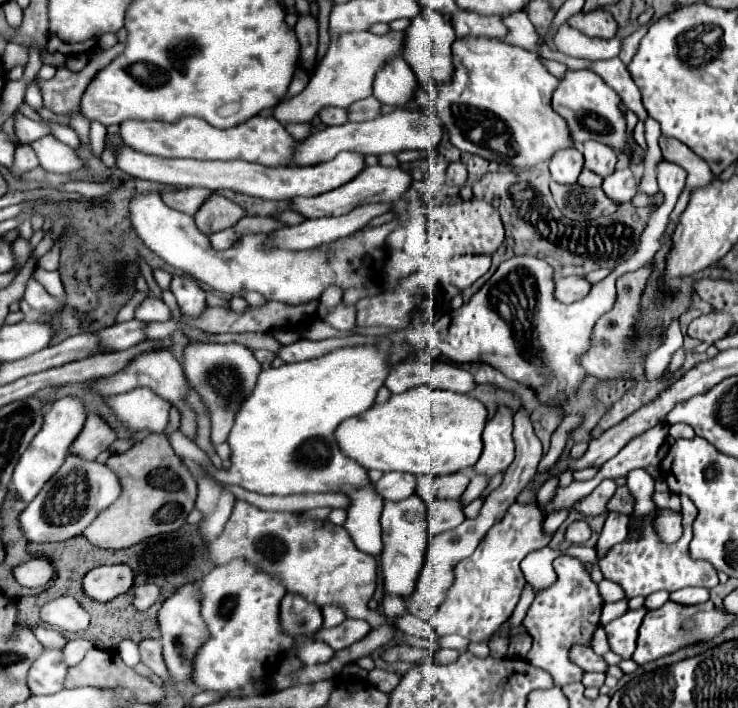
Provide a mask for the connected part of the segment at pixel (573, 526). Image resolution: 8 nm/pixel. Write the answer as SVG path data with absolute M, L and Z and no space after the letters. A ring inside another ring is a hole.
M574 521L568 525L564 539L570 543L584 543L590 537L590 527L584 521Z

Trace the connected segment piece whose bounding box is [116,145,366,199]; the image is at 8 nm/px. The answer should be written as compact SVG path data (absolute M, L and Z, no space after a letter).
M120 145L116 149L116 167L130 177L156 181L164 185L176 187L206 187L210 191L218 189L234 189L252 197L262 199L294 199L294 197L312 197L320 193L328 193L350 179L354 179L366 165L364 157L356 153L340 153L336 159L320 163L320 165L306 165L306 167L264 167L258 163L248 161L196 161L196 159L162 159L154 155L146 155L134 151L128 145Z

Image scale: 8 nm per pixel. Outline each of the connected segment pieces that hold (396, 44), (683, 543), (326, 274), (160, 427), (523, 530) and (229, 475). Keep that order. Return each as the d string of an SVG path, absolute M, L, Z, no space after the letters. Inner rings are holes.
M390 30L386 35L375 35L370 31L350 32L339 36L330 36L330 49L326 53L326 57L322 59L322 63L318 65L314 77L310 79L310 83L304 87L302 93L298 93L292 99L286 99L282 103L278 103L274 107L274 119L278 119L280 123L288 125L288 123L310 123L324 107L342 107L346 109L348 105L352 105L354 101L366 99L372 95L372 77L376 75L376 71L392 57L392 55L400 55L402 51L402 43L404 43L405 33Z
M682 503L680 515L682 515L682 523L684 523L684 535L676 543L660 541L658 531L654 527L656 513L658 513L658 509L654 509L652 513L644 515L644 517L636 517L636 515L630 517L628 533L634 535L636 539L624 539L624 541L616 543L612 549L608 549L608 553L604 557L596 559L596 565L602 571L602 577L618 583L624 589L624 595L628 599L638 597L638 595L648 597L650 593L656 593L662 589L668 593L684 589L684 587L712 589L718 583L716 569L706 561L692 559L690 551L688 551L688 543L692 541L692 521L698 515L696 505L694 503Z
M138 193L130 201L130 221L138 237L148 249L160 255L172 267L192 275L196 281L210 285L226 295L242 295L242 291L258 291L268 301L282 301L288 305L300 305L314 301L322 291L336 283L342 289L366 285L366 279L376 279L382 273L382 259L386 257L386 237L404 221L394 219L374 229L362 229L348 239L328 243L310 251L264 251L260 243L266 235L244 235L228 251L214 251L208 237L198 231L194 217L164 205L158 193ZM372 257L378 261L362 261Z
M132 389L122 395L112 395L108 397L108 405L132 431L146 429L150 433L162 433L168 423L170 403L150 389Z
M514 503L504 519L496 523L488 535L482 539L480 547L462 563L456 565L456 581L450 587L446 601L440 605L438 613L432 619L426 619L434 625L438 635L462 635L470 641L486 641L504 621L510 619L520 593L524 589L524 575L520 571L520 561L550 543L550 537L542 533L542 515L536 503L520 505Z
M372 345L358 347L340 347L322 357L282 365L278 369L264 369L258 377L258 383L250 397L242 403L234 427L228 437L232 449L232 467L228 471L214 471L214 477L226 485L240 485L248 491L260 495L298 495L298 493L322 493L322 491L340 491L352 499L348 507L346 525L350 537L354 539L360 551L370 555L380 555L384 549L382 531L380 531L380 513L382 497L368 483L366 469L344 455L340 449L334 431L336 427L374 405L378 389L388 377L388 355Z

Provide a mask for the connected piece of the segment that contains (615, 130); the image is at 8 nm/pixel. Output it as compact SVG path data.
M580 69L580 71L566 71L564 77L560 79L560 85L552 93L552 109L564 117L572 131L572 141L576 145L582 145L588 139L606 143L612 147L616 153L622 153L626 159L626 121L620 113L620 97L614 89L610 89L602 77L598 77L590 69Z

